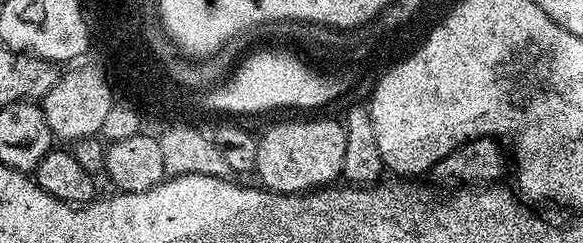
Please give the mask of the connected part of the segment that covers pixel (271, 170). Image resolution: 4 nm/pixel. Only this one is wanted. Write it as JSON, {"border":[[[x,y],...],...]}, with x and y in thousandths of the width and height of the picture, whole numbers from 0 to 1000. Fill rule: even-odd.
{"border":[[[497,490],[492,506],[470,506],[441,560],[441,749],[482,802],[516,802],[568,765],[587,716],[592,576],[593,531],[581,494]]]}

